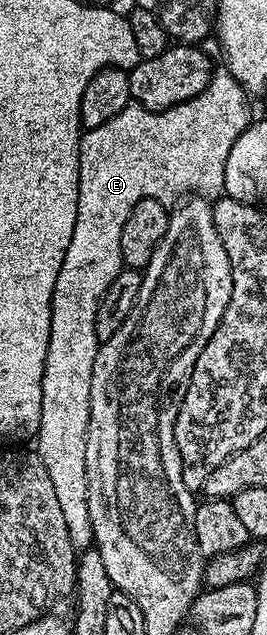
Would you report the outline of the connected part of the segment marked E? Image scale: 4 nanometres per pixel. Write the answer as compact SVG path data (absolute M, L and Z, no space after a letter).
M220 68L213 73L208 82L208 86L198 96L186 100L177 106L171 106L169 110L148 110L139 104L130 104L118 112L106 124L98 124L98 128L84 130L80 136L80 175L78 176L78 220L74 220L74 236L70 236L70 248L66 248L66 260L62 260L62 272L58 272L58 284L54 284L54 296L52 297L52 315L50 316L50 344L46 352L46 364L44 365L44 375L42 376L42 416L38 427L38 438L40 434L40 446L38 453L40 459L46 464L50 472L50 480L54 480L54 492L58 495L58 504L62 507L62 517L66 519L66 528L70 532L70 544L75 546L77 551L83 552L93 545L92 525L90 524L90 500L88 499L88 477L86 476L86 436L88 435L88 421L90 420L90 380L92 379L92 369L96 359L96 351L100 348L100 337L96 335L96 317L98 316L98 304L102 296L110 288L110 284L120 275L122 263L122 224L126 224L126 216L138 204L138 200L143 198L160 198L162 192L159 186L181 186L192 196L200 195L209 200L215 199L223 191L224 177L226 176L226 156L230 156L230 148L238 136L250 125L248 118L249 95L240 87L238 80L233 74L229 74L227 69Z

